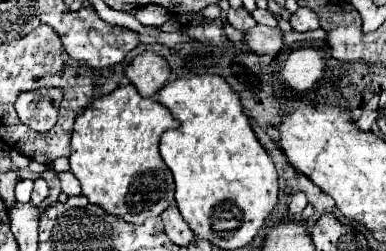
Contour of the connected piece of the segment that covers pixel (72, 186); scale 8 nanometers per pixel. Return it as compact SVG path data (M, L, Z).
M48 167L48 169L60 179L60 183L62 183L62 191L64 191L68 197L70 197L70 195L80 195L80 193L82 193L78 179L76 179L70 171L66 171L66 173L56 173L52 167Z

